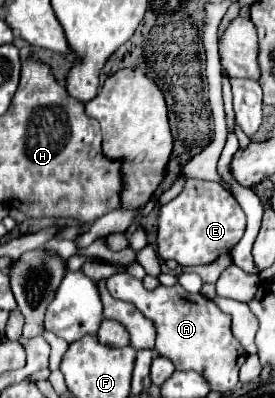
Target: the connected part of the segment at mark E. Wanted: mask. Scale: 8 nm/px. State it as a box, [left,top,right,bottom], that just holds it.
[158,179,246,265]

